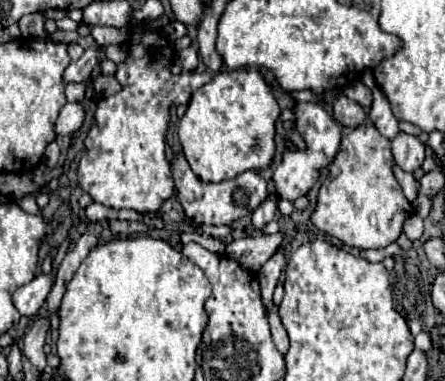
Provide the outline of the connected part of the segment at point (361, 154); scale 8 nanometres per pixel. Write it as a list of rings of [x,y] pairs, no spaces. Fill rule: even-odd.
[[[361,125],[343,137],[341,151],[319,189],[317,205],[311,223],[355,249],[379,249],[395,243],[403,233],[403,223],[415,215],[415,205],[409,203],[393,175],[391,141],[373,125]]]

